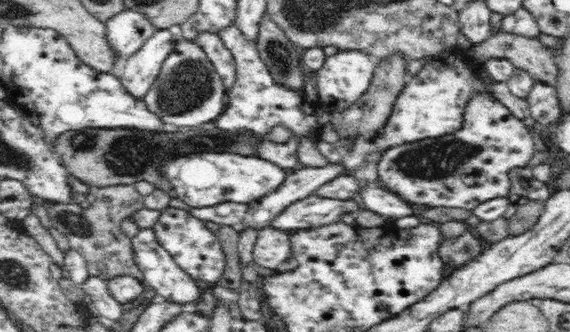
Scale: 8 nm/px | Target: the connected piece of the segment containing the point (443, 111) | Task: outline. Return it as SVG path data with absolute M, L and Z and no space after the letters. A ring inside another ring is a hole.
M455 46L439 55L429 58L415 76L410 76L403 91L396 99L393 113L389 116L383 134L377 136L381 150L391 150L397 146L407 146L411 142L430 141L449 137L459 131L464 124L464 110L468 100L477 92L495 96L517 119L530 118L527 100L514 96L504 82L493 81L486 84L477 71L478 66L465 57L464 49Z

